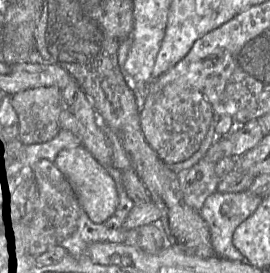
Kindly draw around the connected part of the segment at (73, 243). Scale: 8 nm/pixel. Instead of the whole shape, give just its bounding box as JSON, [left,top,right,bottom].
[59,165,134,255]

